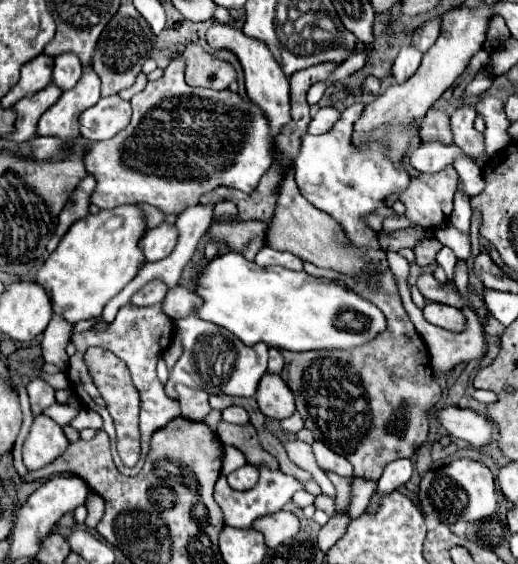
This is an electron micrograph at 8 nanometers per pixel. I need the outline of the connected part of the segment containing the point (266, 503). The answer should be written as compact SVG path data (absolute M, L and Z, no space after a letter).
M260 467L260 479L258 479L258 483L250 491L242 491L242 493L234 491L226 483L226 479L218 479L216 487L214 487L214 499L220 505L220 509L224 511L226 525L248 529L254 519L258 519L262 515L268 515L268 513L274 513L274 511L280 511L292 499L292 495L296 491L302 491L302 489L304 489L304 483L298 481L296 477L286 475L282 471L268 469L268 467Z

